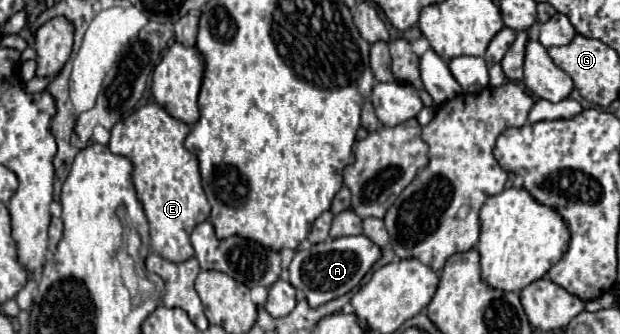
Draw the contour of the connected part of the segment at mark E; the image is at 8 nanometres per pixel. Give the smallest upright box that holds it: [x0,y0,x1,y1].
[108,102,210,264]

